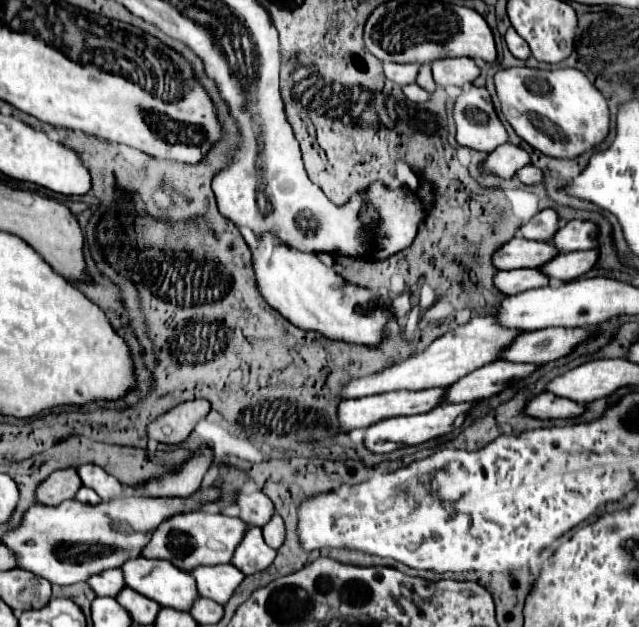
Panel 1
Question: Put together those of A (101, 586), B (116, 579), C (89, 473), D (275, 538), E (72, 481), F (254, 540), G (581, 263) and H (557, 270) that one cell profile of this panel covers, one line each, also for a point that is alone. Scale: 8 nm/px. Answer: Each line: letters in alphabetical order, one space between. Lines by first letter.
A B
C
D
E
F
G H

